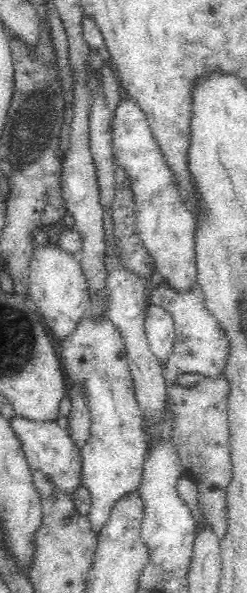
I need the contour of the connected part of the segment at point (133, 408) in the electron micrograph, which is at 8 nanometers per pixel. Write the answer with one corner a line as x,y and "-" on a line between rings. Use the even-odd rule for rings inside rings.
85,315
72,338
57,341
57,345
68,383
70,379
82,379
88,391
92,427
90,438
82,447
82,486
91,494
93,504
87,516
93,531
98,532
105,525
113,505
141,485
145,461
149,457
146,422
135,399
124,339
111,321
107,318
91,320
91,316

